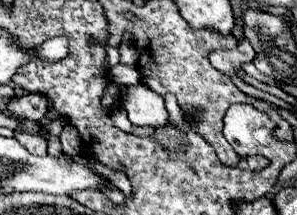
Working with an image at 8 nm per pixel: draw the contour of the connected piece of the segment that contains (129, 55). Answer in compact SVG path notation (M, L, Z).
M120 44L120 62L134 66L138 62L138 52L132 44Z

